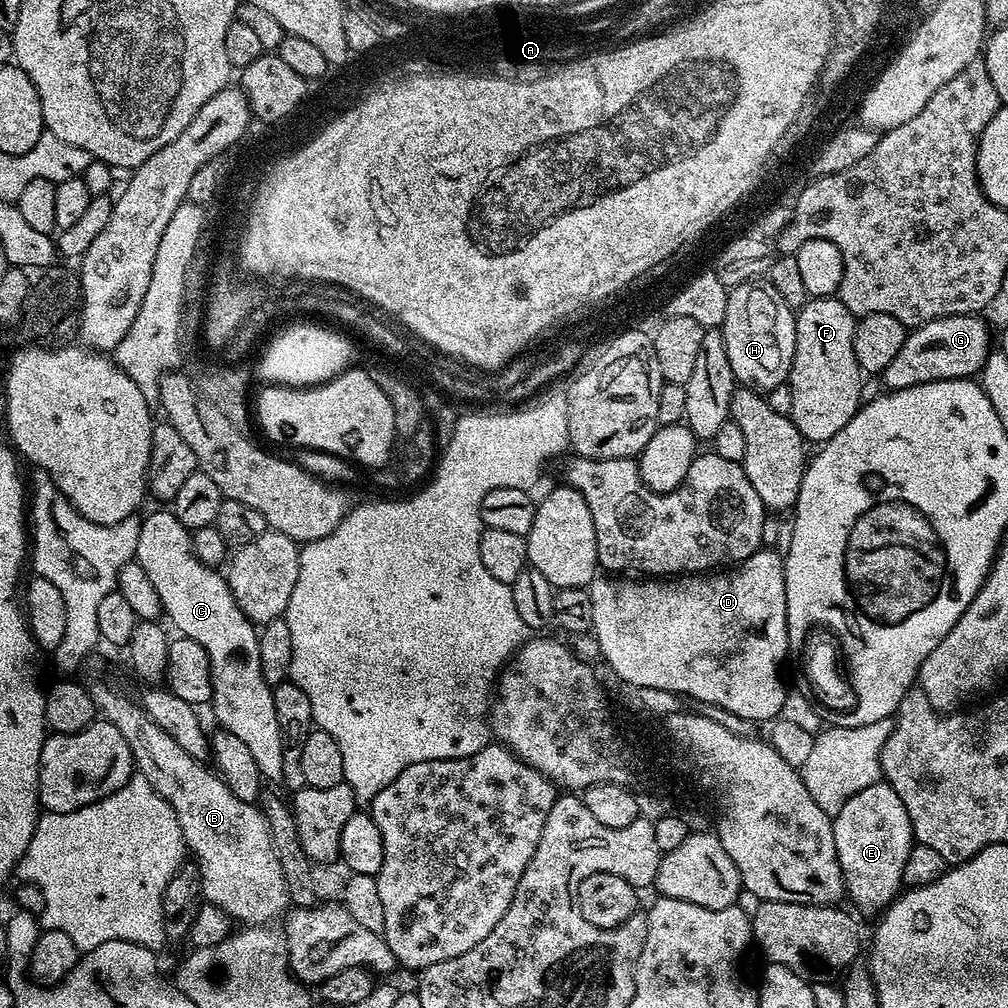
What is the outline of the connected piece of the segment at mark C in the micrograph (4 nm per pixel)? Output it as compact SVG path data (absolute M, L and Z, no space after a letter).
M170 510L152 512L140 520L134 560L142 566L142 570L146 570L146 578L154 582L163 615L172 619L177 633L198 642L198 646L206 650L212 679L210 709L212 708L217 722L220 723L217 725L223 731L235 734L249 748L250 755L254 757L254 762L258 762L258 770L265 781L283 781L282 758L286 745L274 710L273 685L268 684L266 678L262 678L262 662L258 659L258 628L246 618L246 614L242 614L238 602L234 602L234 594L228 589L227 579L217 569L206 566L197 558L192 549L192 532L184 528Z

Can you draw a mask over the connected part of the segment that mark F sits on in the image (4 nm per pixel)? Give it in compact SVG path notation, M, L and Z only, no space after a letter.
M817 296L809 298L796 312L796 345L792 369L788 372L786 381L790 390L790 406L792 407L792 421L805 441L823 445L825 440L834 438L850 418L862 406L860 400L860 376L862 369L854 354L854 330L857 317L836 296Z

